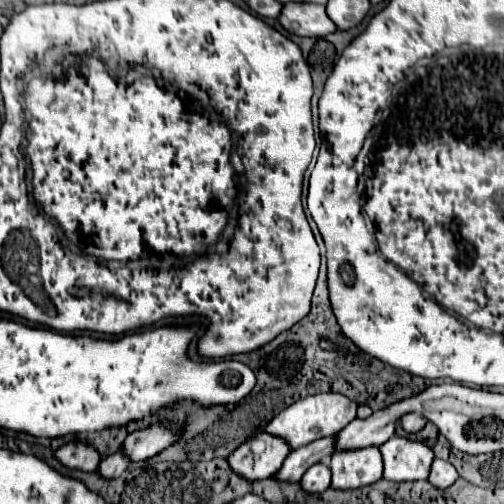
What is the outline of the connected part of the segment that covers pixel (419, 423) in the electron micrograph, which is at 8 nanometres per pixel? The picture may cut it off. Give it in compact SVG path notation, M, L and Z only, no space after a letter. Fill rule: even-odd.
M412 412L412 414L406 414L402 416L402 426L406 432L420 432L424 426L426 426L426 418Z

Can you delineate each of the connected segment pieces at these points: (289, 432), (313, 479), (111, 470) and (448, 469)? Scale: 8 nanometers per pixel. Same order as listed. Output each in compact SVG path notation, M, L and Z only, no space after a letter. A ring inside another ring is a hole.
M334 392L314 394L314 396L306 396L298 402L294 402L286 410L282 410L278 416L272 418L270 426L266 426L264 430L270 434L276 434L280 438L286 438L292 448L300 448L318 438L338 434L338 430L342 430L344 426L348 426L348 422L352 422L356 418L356 408L358 408L358 404L350 398L346 398L344 394L334 394Z
M322 462L310 466L302 476L302 488L312 494L320 494L322 490L330 488L330 468Z
M122 448L116 450L114 454L110 454L108 458L104 458L98 466L98 472L106 478L118 478L120 474L124 474L130 468L130 460L126 458L126 454L122 454Z
M434 460L432 470L430 470L430 478L428 478L436 488L448 488L458 480L458 472L454 470L454 466L450 466L450 462L446 460Z

